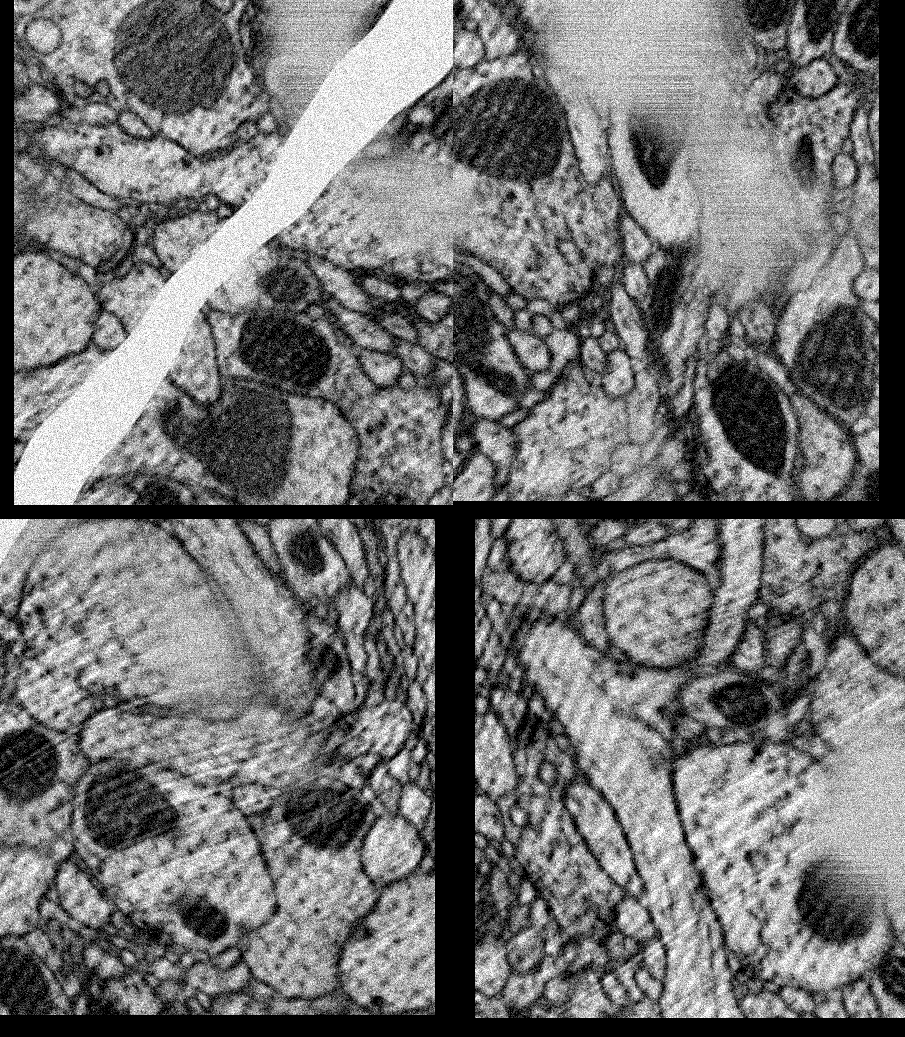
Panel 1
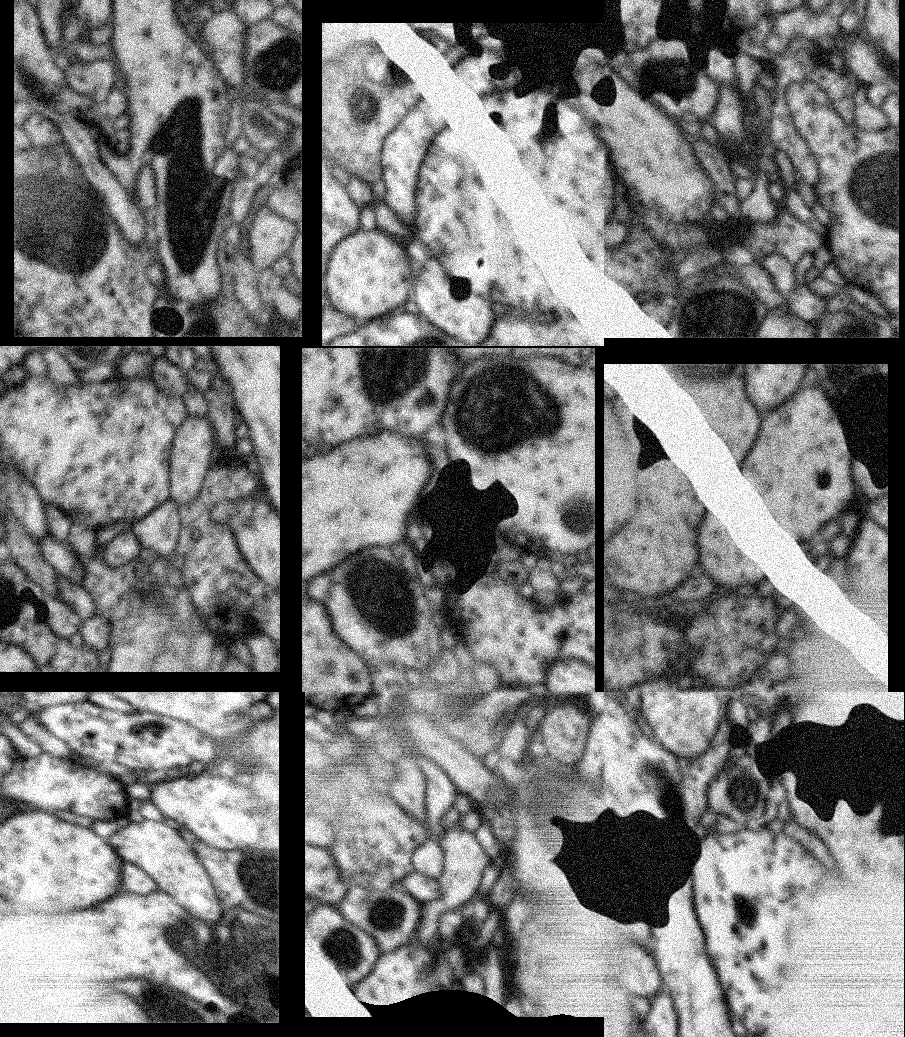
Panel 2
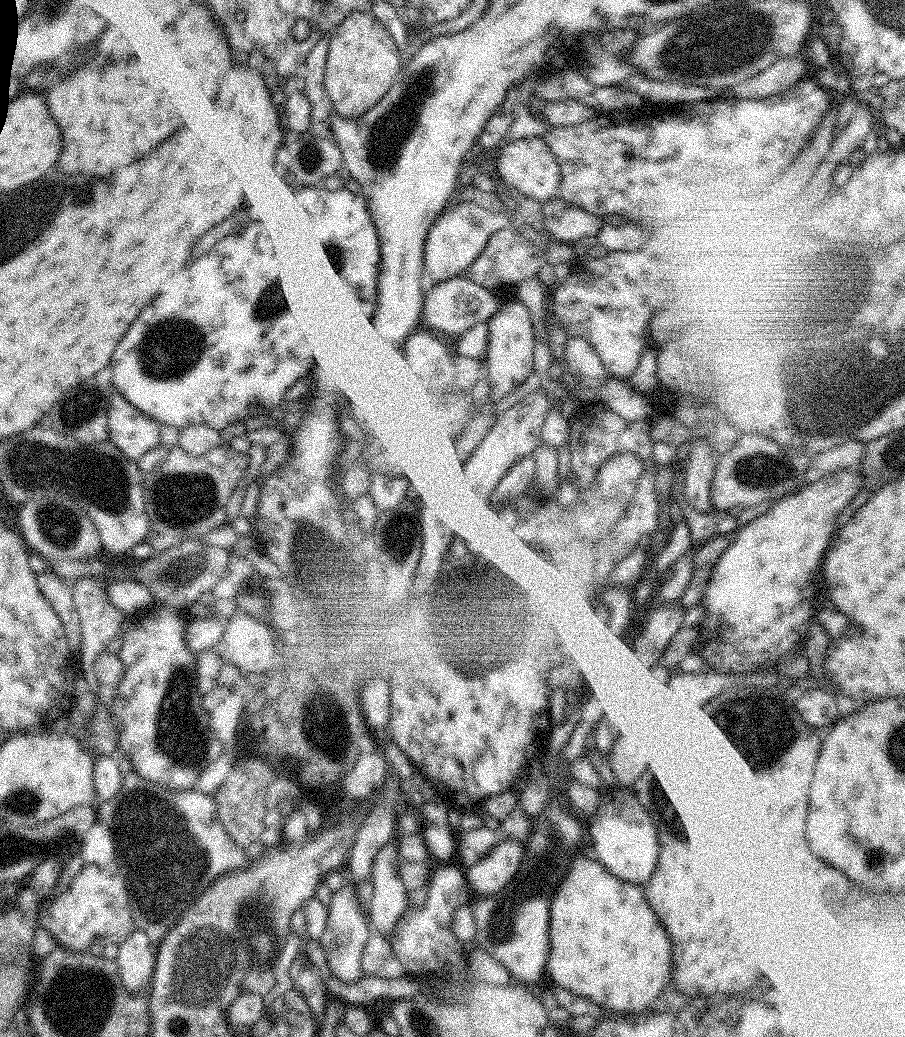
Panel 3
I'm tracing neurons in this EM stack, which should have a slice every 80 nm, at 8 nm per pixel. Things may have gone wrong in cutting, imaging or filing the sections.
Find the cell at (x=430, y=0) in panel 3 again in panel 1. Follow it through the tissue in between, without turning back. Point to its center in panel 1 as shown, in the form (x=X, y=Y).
(x=534, y=548)

